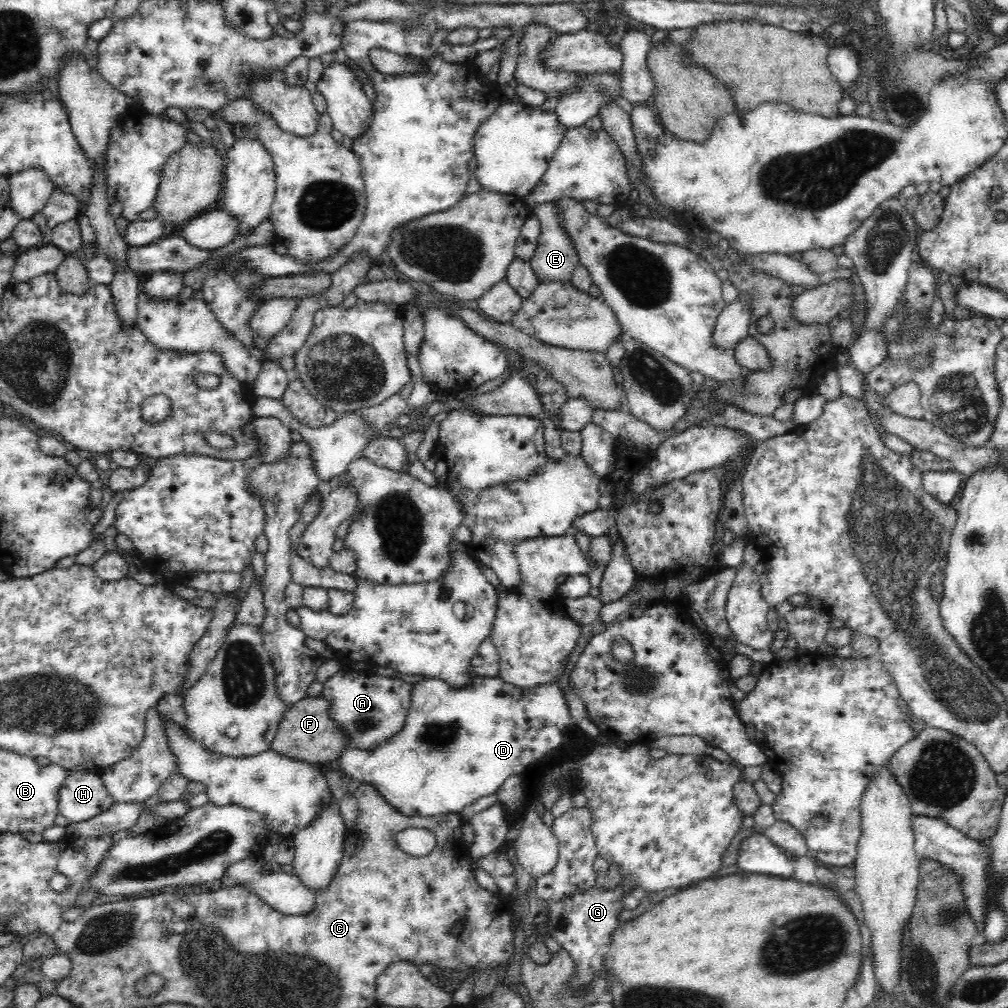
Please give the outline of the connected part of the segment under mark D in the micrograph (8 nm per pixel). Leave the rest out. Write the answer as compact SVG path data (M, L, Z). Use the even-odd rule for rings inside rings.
M472 675L470 682L466 682L464 686L450 686L444 680L427 678L413 685L412 692L410 710L406 716L405 724L396 734L392 734L390 738L386 738L384 742L380 742L380 746L376 746L372 750L348 748L335 762L336 768L342 769L350 778L356 779L359 783L372 785L390 806L397 809L400 814L409 817L435 817L439 814L459 813L478 798L496 793L509 776L520 774L520 772L525 772L530 768L532 768L532 772L538 768L542 770L544 765L551 762L552 754L558 747L561 747L564 737L574 722L569 714L567 701L562 695L562 690L556 685L556 680L540 686L519 689L514 685L505 683L498 677Z

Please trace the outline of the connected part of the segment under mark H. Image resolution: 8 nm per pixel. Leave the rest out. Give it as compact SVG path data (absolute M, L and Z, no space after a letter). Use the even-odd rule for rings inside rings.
M69 772L59 792L59 813L72 822L84 822L106 812L114 799L97 773Z

